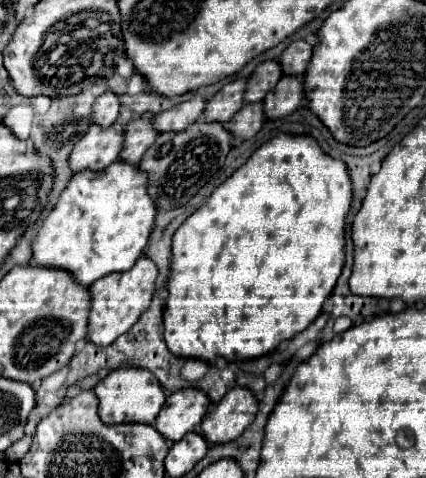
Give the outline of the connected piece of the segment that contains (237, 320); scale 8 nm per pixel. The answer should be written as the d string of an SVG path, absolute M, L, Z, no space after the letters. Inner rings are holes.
M277 135L265 145L261 145L225 183L221 183L213 195L207 199L205 205L201 205L193 215L189 215L183 225L175 231L173 243L171 243L171 273L167 277L167 291L169 297L165 301L165 313L163 313L163 337L167 343L167 349L183 359L201 359L213 365L219 357L225 361L243 361L243 359L255 359L263 357L271 351L275 351L283 341L293 339L297 333L307 329L313 319L321 313L321 307L329 293L333 291L337 277L343 269L345 259L345 217L351 207L351 179L347 173L347 167L343 161L337 161L329 155L325 155L317 141L313 137L303 135Z

